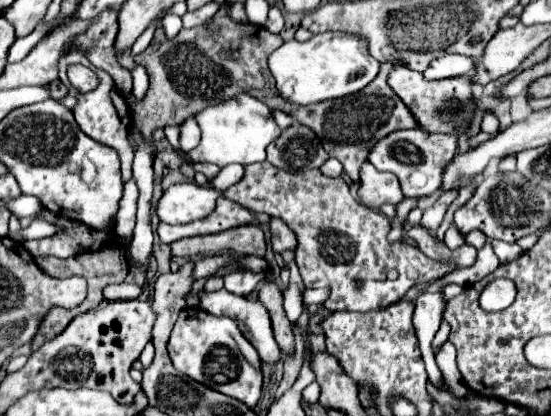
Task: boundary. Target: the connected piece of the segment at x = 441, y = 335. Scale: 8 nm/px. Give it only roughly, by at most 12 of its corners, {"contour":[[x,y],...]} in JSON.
{"contour":[[442,322],[440,330],[432,340],[432,352],[448,340],[450,326]]}

